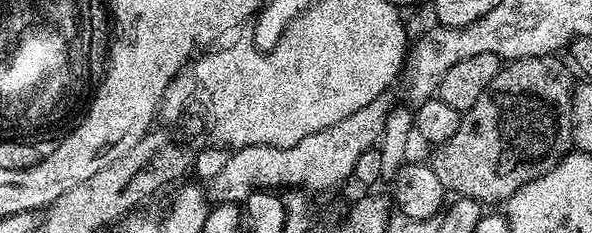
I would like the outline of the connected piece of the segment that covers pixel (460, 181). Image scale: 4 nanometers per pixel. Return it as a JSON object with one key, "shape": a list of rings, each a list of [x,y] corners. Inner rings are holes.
{"shape":[[[544,54],[515,58],[502,65],[495,80],[491,80],[487,92],[483,92],[483,96],[475,100],[470,110],[462,113],[455,136],[451,136],[451,140],[432,151],[433,171],[435,176],[439,176],[439,181],[443,183],[446,191],[462,198],[474,198],[482,204],[504,204],[511,196],[515,196],[515,192],[519,192],[519,188],[551,172],[551,168],[555,168],[555,164],[562,162],[565,155],[574,149],[571,108],[575,78],[570,67],[565,67],[559,59],[560,57]]]}

